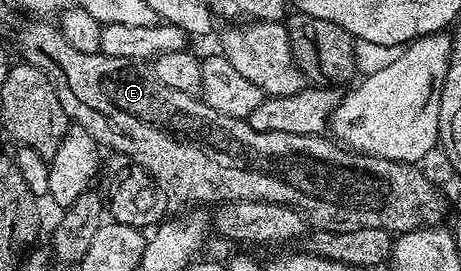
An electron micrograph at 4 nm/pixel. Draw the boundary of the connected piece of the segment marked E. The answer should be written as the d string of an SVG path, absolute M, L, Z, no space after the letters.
M25 20L17 26L17 46L21 49L21 54L28 65L39 68L44 72L53 86L59 92L59 100L63 104L63 112L76 125L83 127L102 147L110 146L113 150L118 150L122 159L128 160L141 166L163 188L163 192L174 203L177 202L213 202L212 204L224 204L226 202L270 202L271 204L283 204L293 206L305 215L308 223L318 230L330 230L331 232L359 232L359 228L379 228L387 230L396 236L406 234L408 230L419 230L422 226L435 226L444 223L445 218L445 198L433 187L433 182L412 162L396 162L395 160L383 160L379 156L370 154L360 154L357 150L350 150L348 146L341 145L340 142L329 136L319 134L308 134L299 136L295 132L259 132L251 128L249 121L235 116L223 116L223 112L215 112L207 103L201 101L200 97L178 92L176 88L167 88L163 80L159 80L153 75L152 69L144 61L132 58L116 58L107 56L103 53L88 54L79 52L76 48L71 48L67 40L61 35L60 29L53 26L49 20Z

